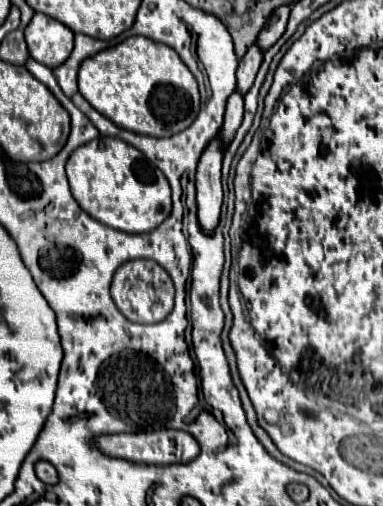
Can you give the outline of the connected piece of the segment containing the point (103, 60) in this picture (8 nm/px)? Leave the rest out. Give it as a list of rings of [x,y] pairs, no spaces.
[[[141,35],[87,57],[79,67],[79,91],[115,125],[149,137],[177,135],[199,113],[199,89],[193,73],[175,49]]]

